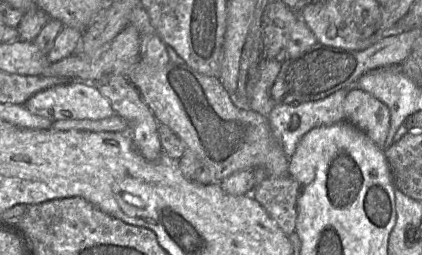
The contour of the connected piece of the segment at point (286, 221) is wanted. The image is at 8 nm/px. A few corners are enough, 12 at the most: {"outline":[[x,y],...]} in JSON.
{"outline":[[264,179],[249,196],[285,235],[295,231],[299,185]]}

